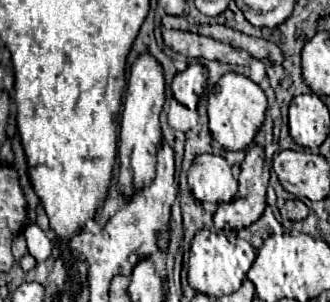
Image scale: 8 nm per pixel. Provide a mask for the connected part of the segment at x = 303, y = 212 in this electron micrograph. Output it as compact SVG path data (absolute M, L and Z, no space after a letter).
M288 200L281 208L280 214L283 220L301 221L307 218L309 208L301 200Z

